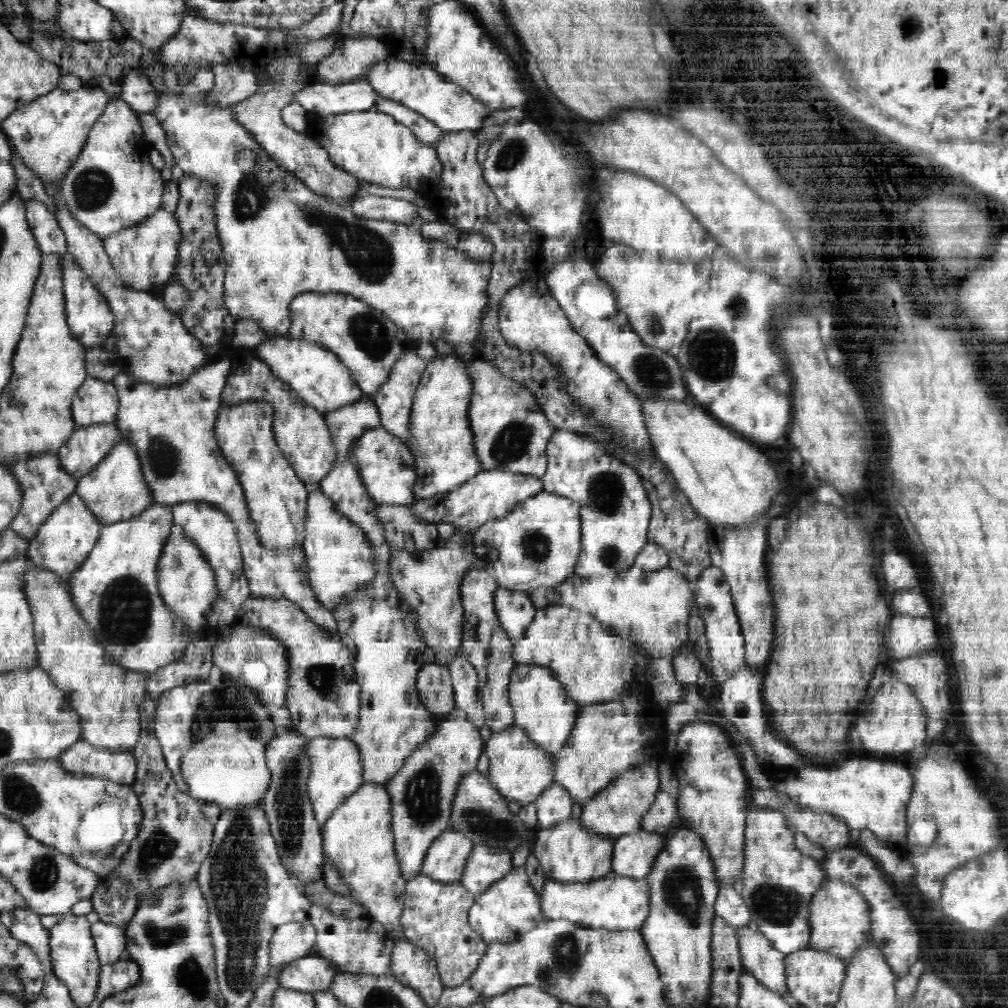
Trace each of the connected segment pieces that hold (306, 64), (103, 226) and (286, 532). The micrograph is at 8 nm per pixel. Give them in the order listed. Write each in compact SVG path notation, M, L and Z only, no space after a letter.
M328 35L317 41L309 41L300 50L299 55L281 56L272 59L264 72L264 80L258 85L257 91L232 105L232 115L239 120L242 127L252 132L260 147L272 155L272 159L284 164L288 171L292 171L296 177L311 188L315 193L325 195L333 200L349 200L359 196L362 181L356 179L346 169L336 167L330 160L328 151L307 133L300 134L284 124L281 110L293 101L294 95L304 88L313 86L319 81L317 64L325 56L328 56L337 45L337 35Z
M121 98L110 101L105 106L103 115L93 124L83 152L80 152L76 163L72 164L59 183L62 198L70 215L101 238L114 235L124 228L140 225L152 217L162 206L162 194L166 183L162 179L161 171L156 170L150 163L149 154L152 149L140 126L138 113Z
M258 399L240 401L238 404L220 404L219 410L215 427L216 441L239 478L248 503L248 513L256 523L260 543L272 550L302 547L311 487L298 479L275 442L273 404Z

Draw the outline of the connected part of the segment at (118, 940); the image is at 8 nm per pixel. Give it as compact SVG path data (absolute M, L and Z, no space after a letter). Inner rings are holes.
M99 921L91 924L92 937L95 938L96 952L102 966L124 959L128 937L126 930L114 924Z

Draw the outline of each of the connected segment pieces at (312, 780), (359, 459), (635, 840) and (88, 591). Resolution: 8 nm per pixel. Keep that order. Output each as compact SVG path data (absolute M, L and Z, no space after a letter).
M317 736L306 741L304 751L311 764L308 768L307 795L309 802L312 803L317 824L322 831L327 820L331 818L332 812L364 784L363 766L359 748L351 739Z
M382 425L358 436L352 447L352 461L359 471L366 493L374 503L380 505L397 504L408 507L408 504L414 504L418 500L413 488L413 484L416 484L413 458L410 448Z
M642 828L614 838L611 872L635 879L647 877L655 856L663 847L663 838Z
M155 504L152 507L146 508L144 512L136 517L132 517L130 520L116 521L112 524L103 525L98 540L94 544L92 552L88 554L88 558L82 562L82 564L72 572L71 576L68 576L67 587L73 603L77 606L77 610L80 611L82 618L88 623L96 642L103 647L105 654L110 657L114 664L118 664L120 667L124 667L130 671L140 672L142 675L150 676L156 669L162 668L171 662L179 661L185 651L185 645L189 644L193 635L189 633L186 627L182 625L182 622L178 621L178 618L171 612L171 610L165 605L164 600L159 593L157 587L157 564L160 560L161 552L164 550L165 542L168 538L169 532L173 525L173 514L169 506Z

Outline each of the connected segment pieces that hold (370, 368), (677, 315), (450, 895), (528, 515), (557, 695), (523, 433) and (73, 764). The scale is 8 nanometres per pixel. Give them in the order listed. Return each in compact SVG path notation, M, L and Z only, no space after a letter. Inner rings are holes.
M298 293L289 304L289 314L292 324L286 335L314 341L335 352L352 373L352 378L358 383L363 396L372 400L404 348L411 347L411 340L384 312L350 293Z
M614 243L604 250L594 269L612 288L617 306L627 317L632 330L648 346L670 351L672 346L680 346L684 342L692 320L690 306L698 298L698 288L692 282L690 266L690 261L686 261L686 268L682 268L682 264L666 262L658 253L634 250L626 243Z
M418 872L405 886L404 912L401 928L406 939L424 951L436 962L441 983L445 987L462 984L476 972L488 943L477 933L469 921L470 908L475 904L472 895L461 882L448 883L432 879Z
M540 492L516 505L506 516L489 520L480 528L468 532L474 548L480 544L488 546L493 558L489 567L502 588L522 591L536 591L536 588L554 588L575 574L576 564L582 552L580 501L556 493Z
M516 664L508 692L509 704L515 714L514 725L524 730L540 750L556 755L567 744L579 710L575 701L568 696L565 686L546 667Z
M472 360L465 372L471 381L468 418L476 456L484 471L500 469L542 479L547 471L548 442L556 432L531 392L505 378L488 361Z
M88 741L76 742L58 757L64 769L84 776L104 777L118 784L130 785L136 778L133 751L110 751Z

